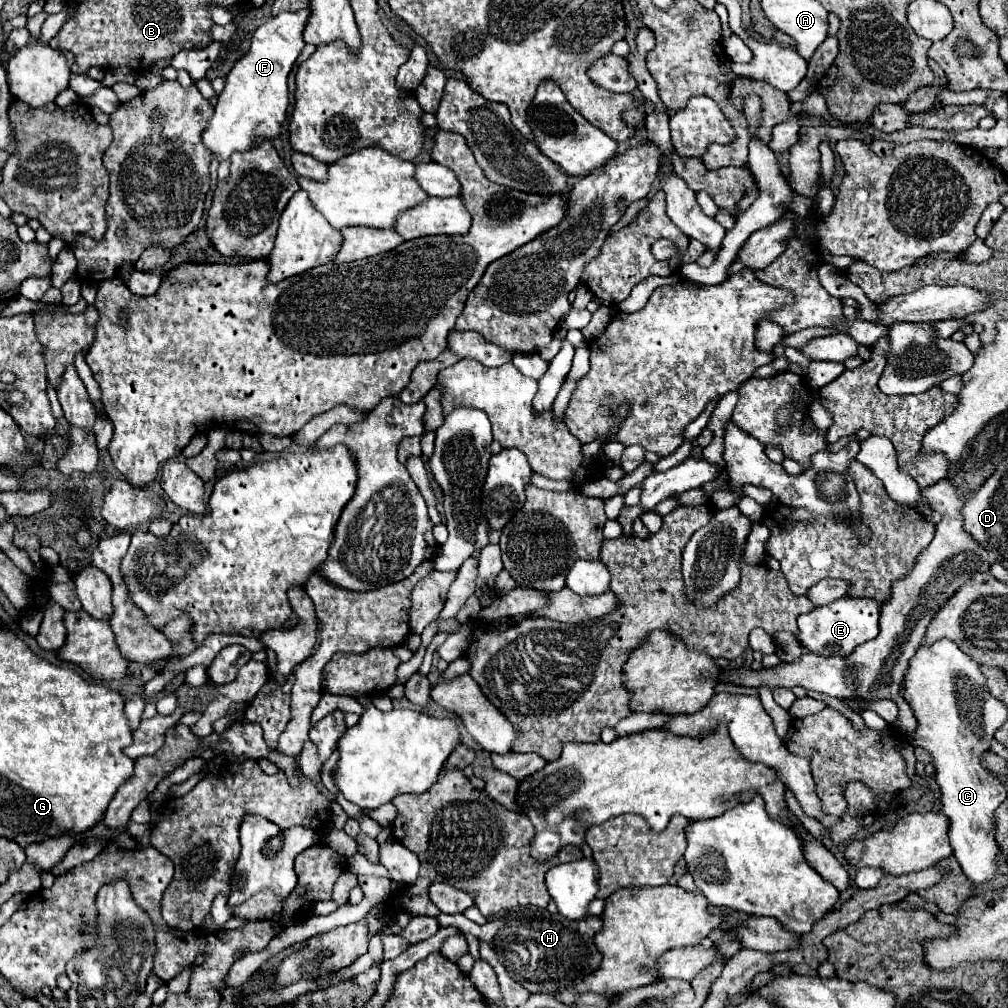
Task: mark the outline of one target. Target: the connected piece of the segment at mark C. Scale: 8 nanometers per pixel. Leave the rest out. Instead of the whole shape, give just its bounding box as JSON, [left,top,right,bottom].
[903,638,1007,888]

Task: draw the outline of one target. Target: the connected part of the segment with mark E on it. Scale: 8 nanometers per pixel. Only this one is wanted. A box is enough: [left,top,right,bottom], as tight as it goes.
[797,598,881,656]

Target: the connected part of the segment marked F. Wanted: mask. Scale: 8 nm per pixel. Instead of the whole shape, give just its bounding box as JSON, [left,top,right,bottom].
[203,8,307,160]

